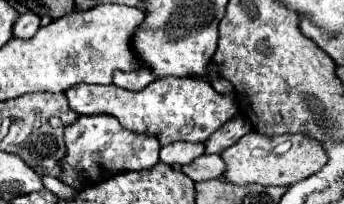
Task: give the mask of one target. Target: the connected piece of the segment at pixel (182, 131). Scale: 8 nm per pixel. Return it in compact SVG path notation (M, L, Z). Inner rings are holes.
M160 78L140 92L122 90L116 84L78 84L66 92L66 98L76 114L112 114L124 128L138 134L152 134L162 144L176 140L206 140L238 112L234 96L222 96L206 80L196 78Z

